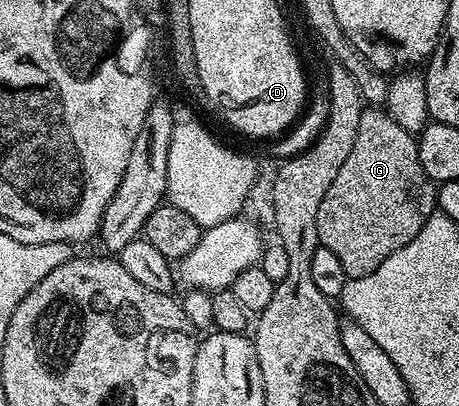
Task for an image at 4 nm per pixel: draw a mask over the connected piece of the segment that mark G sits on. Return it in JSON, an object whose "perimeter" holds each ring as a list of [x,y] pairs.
{"perimeter":[[[366,106],[359,117],[355,145],[347,161],[343,161],[339,173],[335,173],[331,189],[327,189],[327,193],[323,193],[323,201],[319,201],[317,237],[320,246],[335,253],[335,258],[343,264],[343,273],[347,273],[349,280],[367,277],[375,273],[375,269],[379,269],[379,265],[383,265],[391,253],[403,249],[407,241],[415,241],[415,233],[423,229],[425,222],[436,211],[437,189],[433,179],[423,173],[414,132],[403,129],[403,125],[397,124],[388,111]]]}

